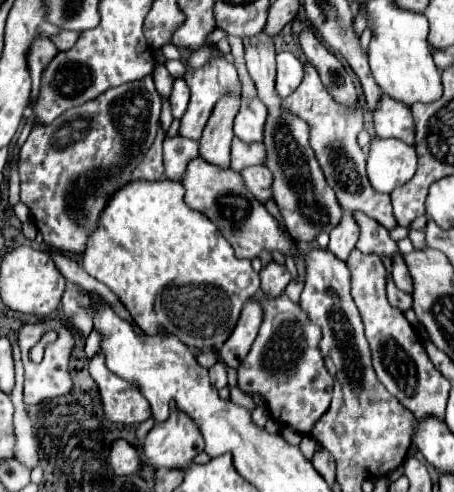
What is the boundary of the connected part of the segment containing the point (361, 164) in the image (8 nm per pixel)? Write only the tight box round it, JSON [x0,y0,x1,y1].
[284,64,398,230]

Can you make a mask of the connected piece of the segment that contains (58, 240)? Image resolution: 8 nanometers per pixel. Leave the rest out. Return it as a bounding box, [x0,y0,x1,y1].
[18,76,166,254]

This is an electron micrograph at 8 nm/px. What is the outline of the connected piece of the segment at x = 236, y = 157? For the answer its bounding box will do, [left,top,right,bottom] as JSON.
[230,136,264,172]

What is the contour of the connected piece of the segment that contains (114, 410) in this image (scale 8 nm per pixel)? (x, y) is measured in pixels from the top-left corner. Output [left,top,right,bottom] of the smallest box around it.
[90,352,150,426]

